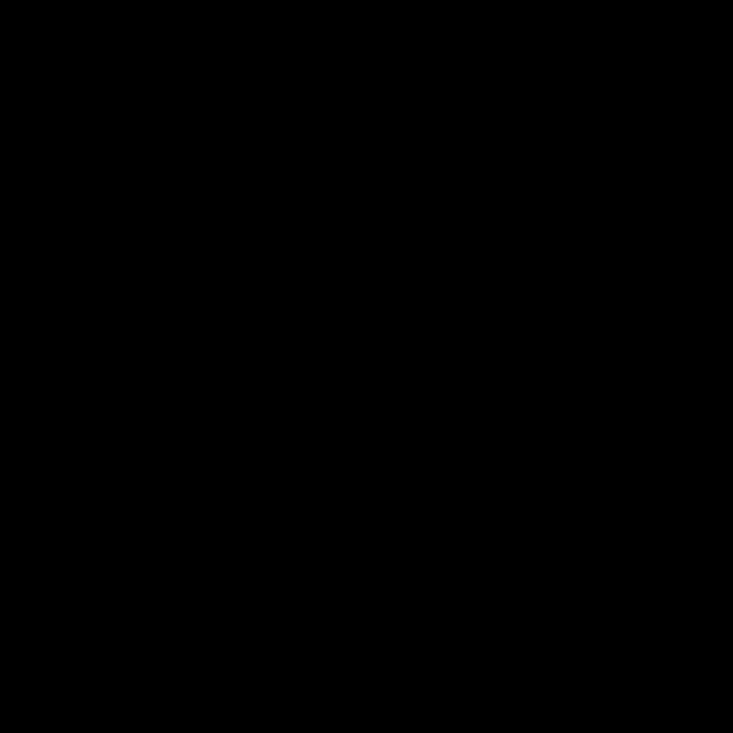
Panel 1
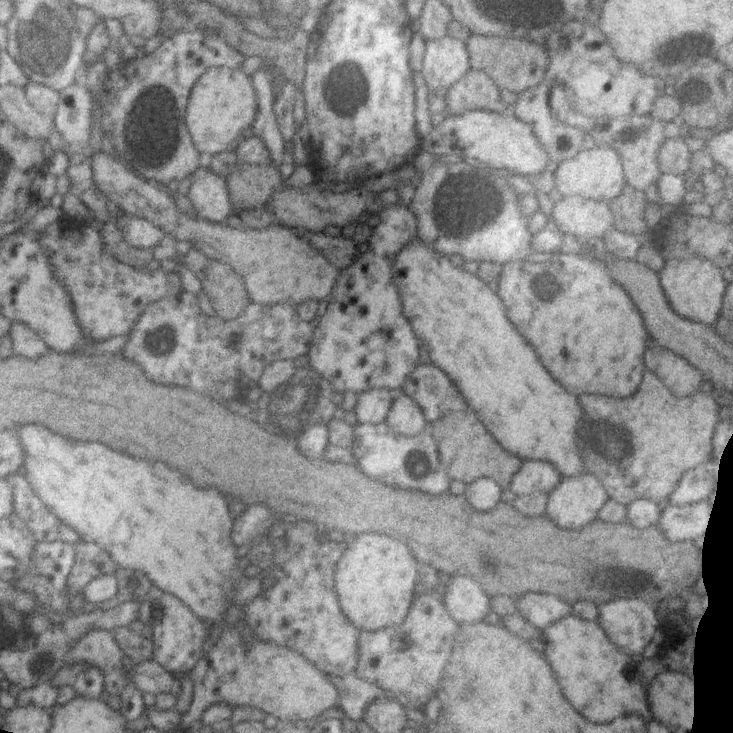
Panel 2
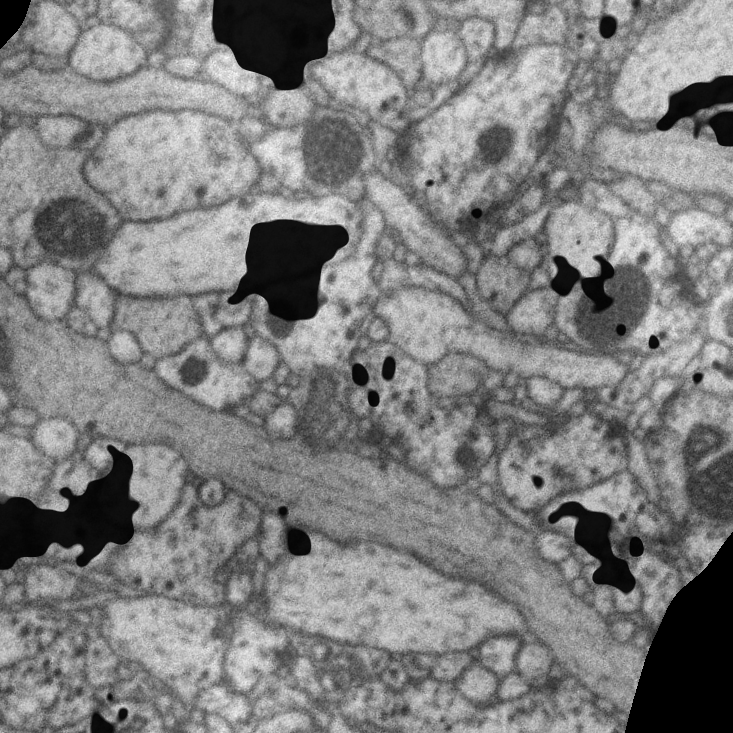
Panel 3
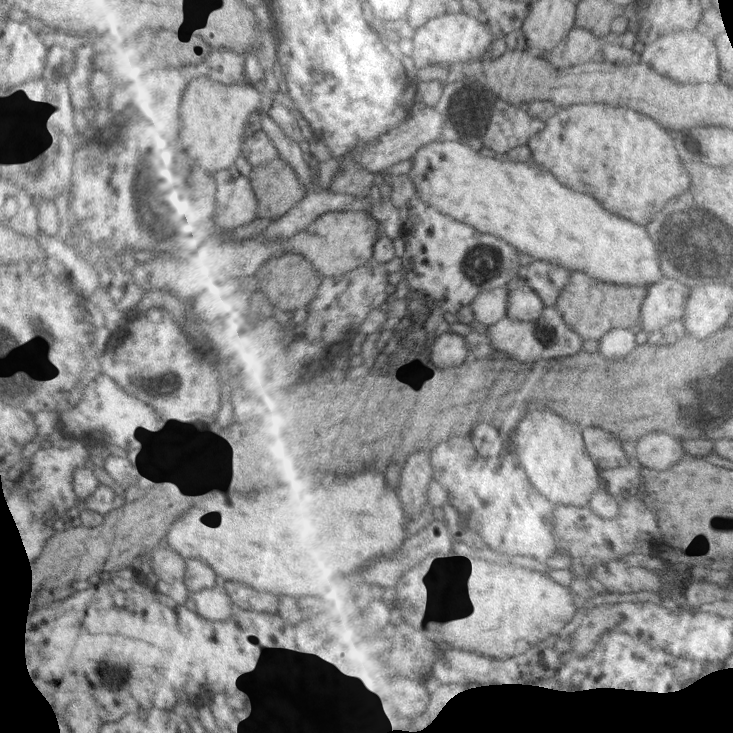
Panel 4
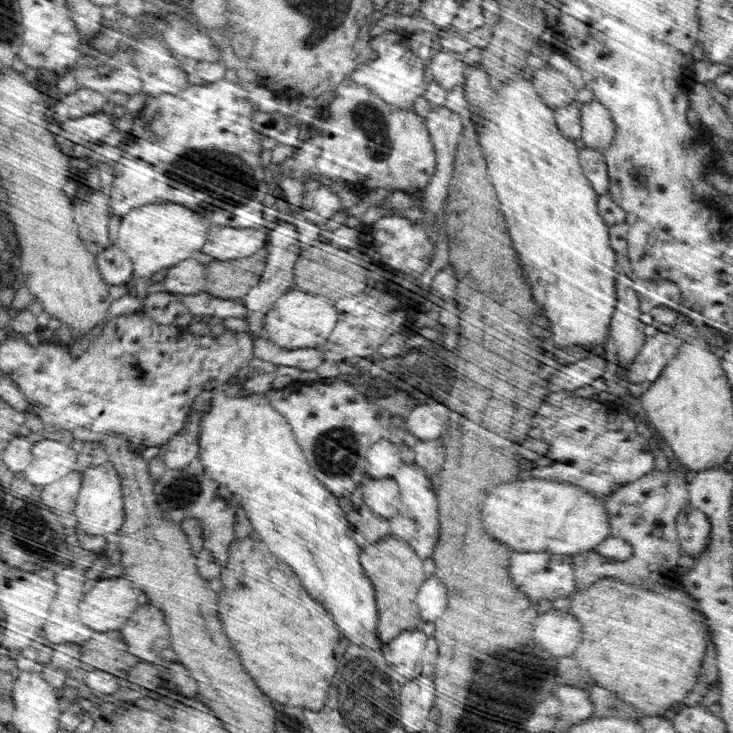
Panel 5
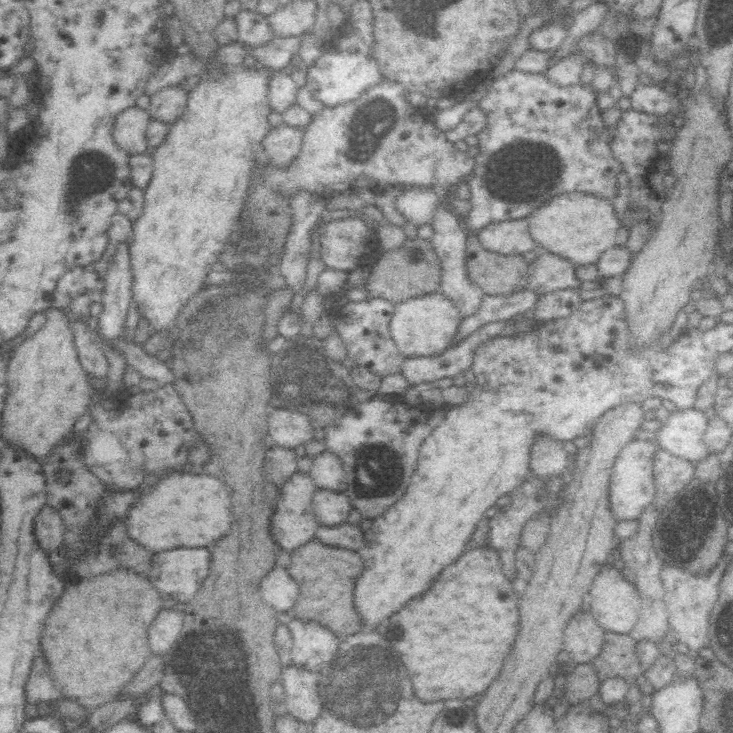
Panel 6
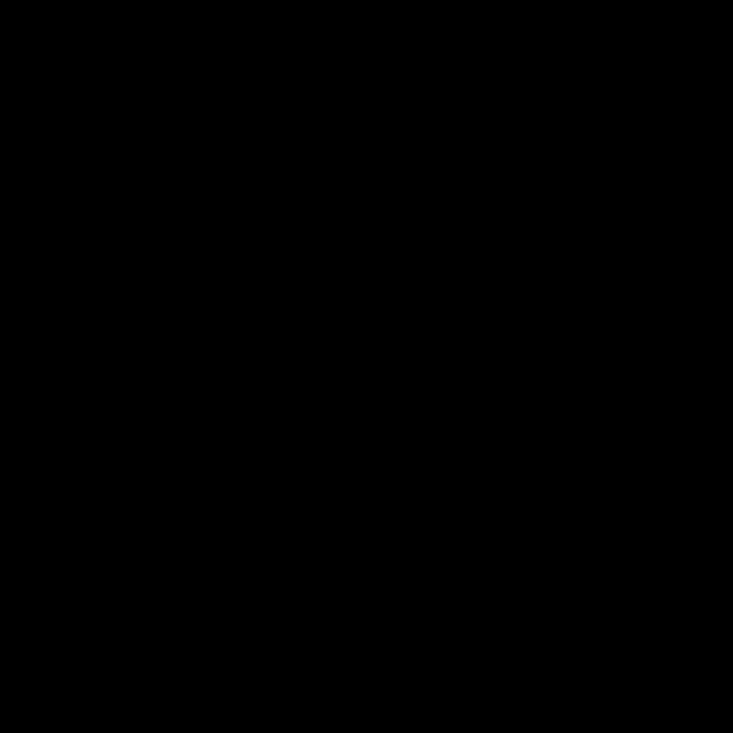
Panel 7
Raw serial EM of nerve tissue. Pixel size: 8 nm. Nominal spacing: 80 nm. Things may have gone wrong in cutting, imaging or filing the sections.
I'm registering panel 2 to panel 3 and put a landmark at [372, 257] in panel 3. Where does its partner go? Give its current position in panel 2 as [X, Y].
[363, 256]

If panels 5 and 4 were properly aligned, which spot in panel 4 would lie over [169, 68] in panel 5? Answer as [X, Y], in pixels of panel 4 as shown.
[47, 175]

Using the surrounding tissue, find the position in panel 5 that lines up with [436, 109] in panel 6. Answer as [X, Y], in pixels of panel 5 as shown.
[308, 114]

